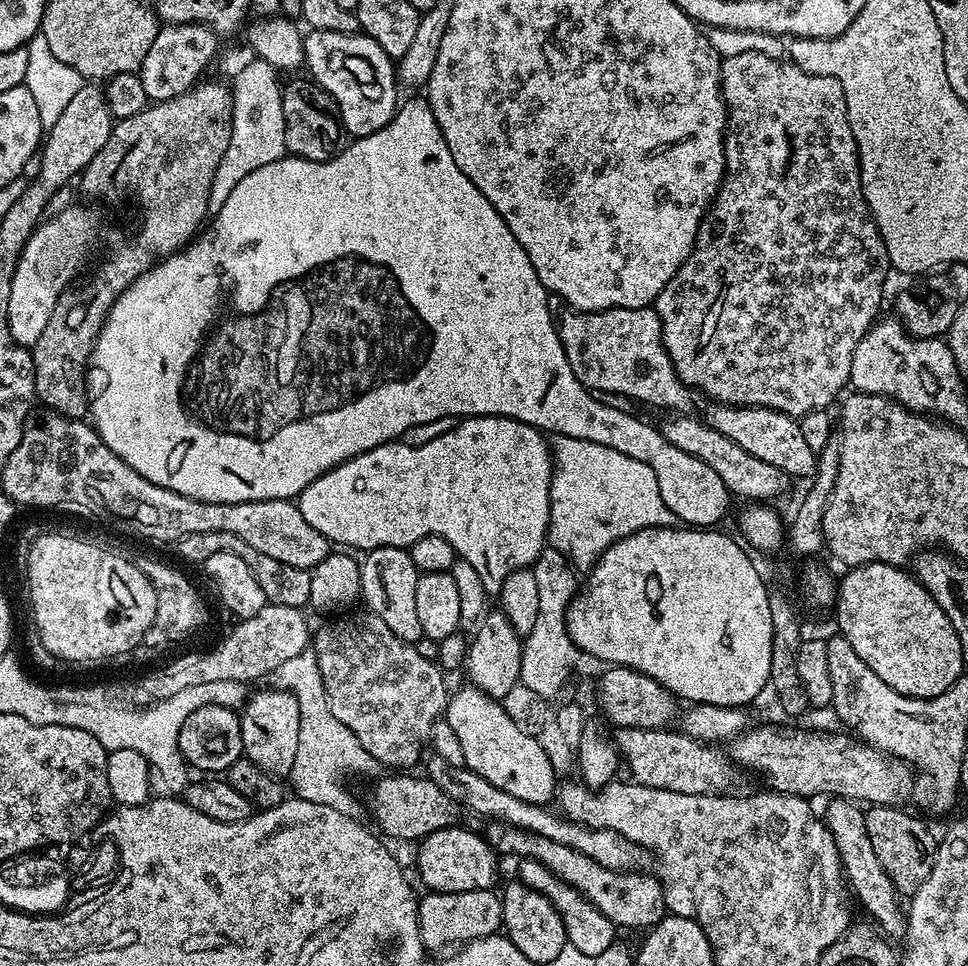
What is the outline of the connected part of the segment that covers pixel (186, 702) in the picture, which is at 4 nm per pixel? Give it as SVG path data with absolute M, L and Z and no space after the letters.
M243 680L198 682L198 686L189 686L179 694L174 694L174 698L156 700L148 706L148 716L140 716L140 720L132 720L128 712L116 712L116 708L108 708L108 716L100 716L100 720L96 720L96 732L100 732L102 746L109 752L119 748L140 751L154 769L155 775L160 775L161 782L172 791L169 793L180 794L190 783L190 768L181 755L179 744L182 718L193 714L199 707L211 704L242 706L247 703L249 695L249 685Z

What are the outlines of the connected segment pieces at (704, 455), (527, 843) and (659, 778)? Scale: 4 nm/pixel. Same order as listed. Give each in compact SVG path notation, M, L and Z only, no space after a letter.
M678 418L666 423L664 426L661 425L660 431L670 445L674 445L680 451L706 462L718 474L723 484L728 488L729 493L735 497L738 495L742 498L750 498L752 502L768 502L768 499L784 493L792 484L792 478L786 475L784 471L776 466L771 466L768 462L763 462L762 459L756 458L754 455L747 454L732 439L726 438L724 434L714 430L707 423L702 424L692 418Z
M492 822L487 825L486 839L492 851L504 856L527 858L536 860L546 866L562 882L574 886L598 910L610 918L610 922L624 928L651 929L653 924L663 920L666 915L664 892L657 879L652 880L644 876L631 876L631 871L615 872L606 866L598 866L592 858L586 858L568 846L558 842L550 842L546 838L536 836L533 832L525 832L523 828L516 828L513 824Z
M622 728L615 734L617 735L616 740L614 739L615 747L618 749L623 763L628 763L628 768L632 771L631 779L635 783L658 790L670 790L678 794L702 794L707 796L709 794L728 794L733 791L732 785L736 782L737 769L727 760L727 757L724 758L720 753L710 749L713 747L705 746L701 741L694 740L691 736L686 736L679 730Z

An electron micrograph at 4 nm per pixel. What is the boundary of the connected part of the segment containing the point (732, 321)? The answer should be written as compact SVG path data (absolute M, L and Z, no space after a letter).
M736 52L720 60L720 90L726 109L724 178L710 211L700 221L695 248L658 294L654 311L660 319L660 333L670 362L681 383L689 389L701 388L710 399L716 400L712 402L720 406L772 408L775 412L799 418L808 412L827 409L827 404L834 403L844 384L846 388L849 383L853 347L877 319L876 307L884 296L884 276L880 273L886 266L884 242L877 233L876 221L860 189L856 140L844 111L844 91L835 76L817 74L812 70L803 72L792 64L771 60L764 52Z

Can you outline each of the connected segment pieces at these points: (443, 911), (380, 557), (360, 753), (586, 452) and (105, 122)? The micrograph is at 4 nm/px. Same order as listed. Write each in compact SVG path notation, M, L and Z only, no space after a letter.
M479 888L478 890L470 890L469 892L434 892L429 891L427 893L428 897L421 899L418 904L418 911L420 914L420 941L424 943L425 949L433 950L432 948L440 948L443 944L456 944L452 946L460 946L465 942L470 940L481 940L484 936L491 936L501 927L500 919L502 918L502 906L500 905L501 897L499 895L495 896L495 891L489 890L487 888Z
M374 548L367 553L368 556L359 561L360 566L360 596L368 604L367 611L382 618L390 630L402 642L415 645L419 640L425 639L424 631L418 619L418 582L421 573L416 571L414 562L410 558L408 548Z
M305 650L294 658L282 662L280 668L274 673L275 687L289 693L298 702L300 711L300 725L298 726L298 754L294 754L294 766L290 777L292 788L299 799L306 802L318 802L331 808L337 808L339 812L348 812L348 792L342 782L343 770L350 768L364 768L370 764L370 757L366 750L330 714L330 702L326 698L326 686L322 682L322 674L318 670L315 651Z
M553 435L550 451L553 470L548 486L547 543L577 569L591 569L621 536L673 523L672 511L662 502L658 478L654 478L654 470L646 462L626 458L626 454L618 454L610 446L569 436Z
M99 87L76 88L58 120L52 128L47 129L46 139L42 144L42 155L39 157L41 160L38 178L46 182L60 180L67 185L71 176L83 173L89 162L102 150L102 146L106 145L107 139L112 136L113 127L114 117L108 111L108 101L105 100L103 91Z

